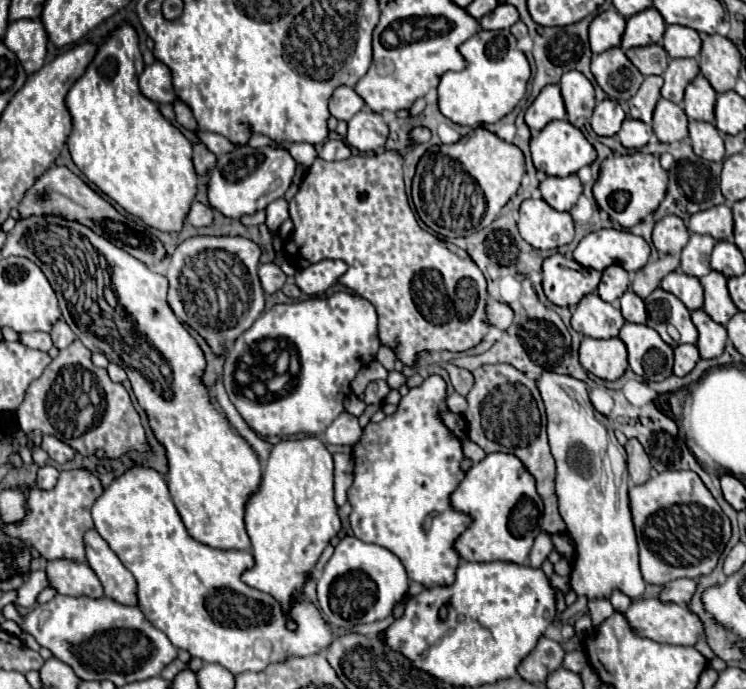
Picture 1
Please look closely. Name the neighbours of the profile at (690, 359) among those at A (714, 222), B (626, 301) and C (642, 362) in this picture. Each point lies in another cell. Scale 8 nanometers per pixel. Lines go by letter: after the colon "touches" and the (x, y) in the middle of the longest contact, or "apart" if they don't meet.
A: apart
B: apart
C: touches (672, 360)

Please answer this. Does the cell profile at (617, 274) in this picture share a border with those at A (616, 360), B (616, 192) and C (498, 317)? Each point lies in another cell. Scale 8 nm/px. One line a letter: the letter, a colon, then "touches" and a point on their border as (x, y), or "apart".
A: apart
B: apart
C: apart

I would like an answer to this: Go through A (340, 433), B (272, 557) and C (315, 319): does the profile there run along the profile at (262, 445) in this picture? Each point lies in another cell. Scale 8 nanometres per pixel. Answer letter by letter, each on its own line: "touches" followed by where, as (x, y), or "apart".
A: apart
B: touches (269, 453)
C: touches (241, 415)

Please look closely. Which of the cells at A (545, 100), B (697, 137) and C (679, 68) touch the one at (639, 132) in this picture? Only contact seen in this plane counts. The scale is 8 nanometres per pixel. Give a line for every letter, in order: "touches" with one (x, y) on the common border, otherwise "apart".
A: apart
B: apart
C: apart

